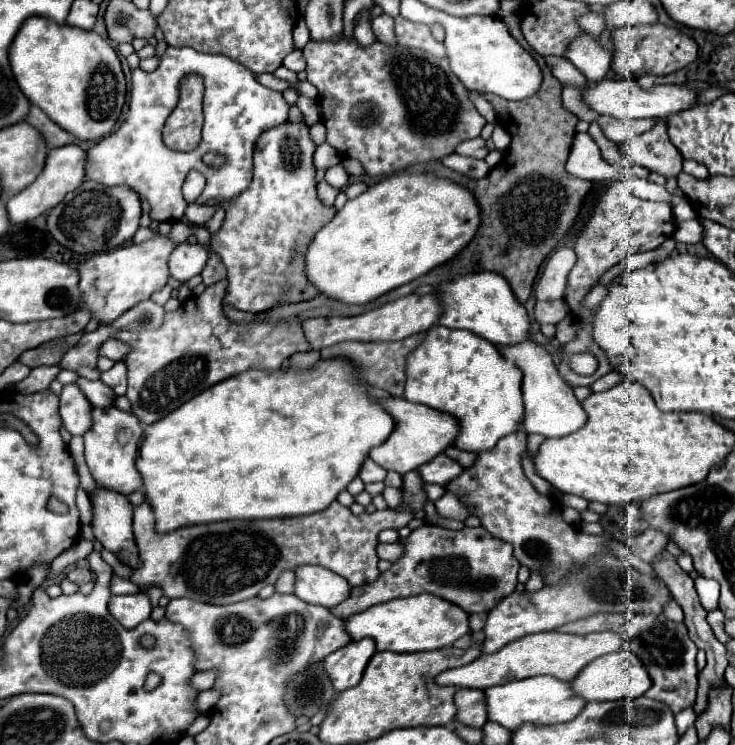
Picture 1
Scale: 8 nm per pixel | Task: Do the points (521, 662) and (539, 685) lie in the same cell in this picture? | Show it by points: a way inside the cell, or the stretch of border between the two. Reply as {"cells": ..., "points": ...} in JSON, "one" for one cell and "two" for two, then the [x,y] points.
{"cells":"two","points":[[483,691],[486,688],[498,687],[499,685],[506,685],[539,675],[553,676],[555,679],[570,683]]}

